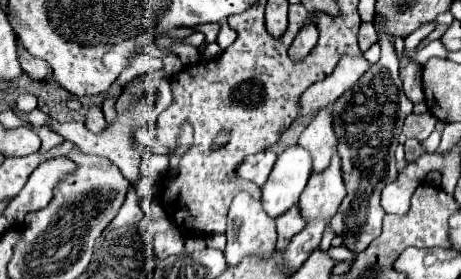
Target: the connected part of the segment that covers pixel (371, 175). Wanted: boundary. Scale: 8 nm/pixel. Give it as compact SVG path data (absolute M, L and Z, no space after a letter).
M381 28L377 30L381 38L381 60L371 66L349 92L345 92L333 104L333 128L339 140L339 156L343 168L343 182L347 196L339 212L331 218L331 228L345 238L345 246L353 252L363 252L379 234L385 210L379 204L381 188L395 180L395 148L399 144L399 134L403 120L413 112L411 100L403 92L399 80L399 60L395 56L391 36Z

